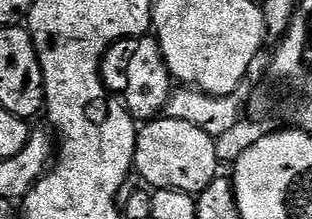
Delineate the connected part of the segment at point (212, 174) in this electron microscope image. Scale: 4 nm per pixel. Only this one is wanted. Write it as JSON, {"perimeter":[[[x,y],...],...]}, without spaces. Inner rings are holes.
{"perimeter":[[[158,117],[148,120],[138,130],[133,166],[136,174],[141,174],[142,181],[150,183],[150,185],[145,184],[150,188],[179,189],[183,193],[196,197],[203,189],[207,189],[207,185],[211,185],[213,179],[218,178],[217,145],[219,145],[218,140],[204,132],[203,129],[199,129],[198,125],[191,125],[188,121]]]}

